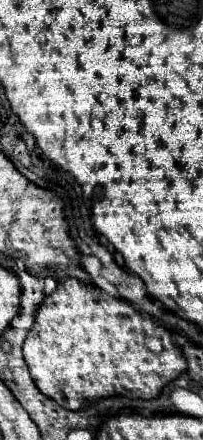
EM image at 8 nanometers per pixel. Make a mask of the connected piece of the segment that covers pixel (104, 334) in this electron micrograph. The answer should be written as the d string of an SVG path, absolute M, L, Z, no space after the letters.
M76 278L60 280L56 292L46 296L40 304L34 326L24 340L24 358L30 362L30 374L38 390L70 410L78 410L86 400L96 400L112 394L144 400L156 398L168 382L176 380L186 370L182 348L174 342L166 328L142 316L128 300L114 298L98 286L84 284Z

